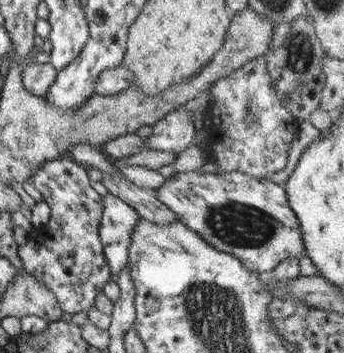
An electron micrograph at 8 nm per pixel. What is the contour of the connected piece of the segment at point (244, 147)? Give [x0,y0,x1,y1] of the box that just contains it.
[204,55,297,178]

